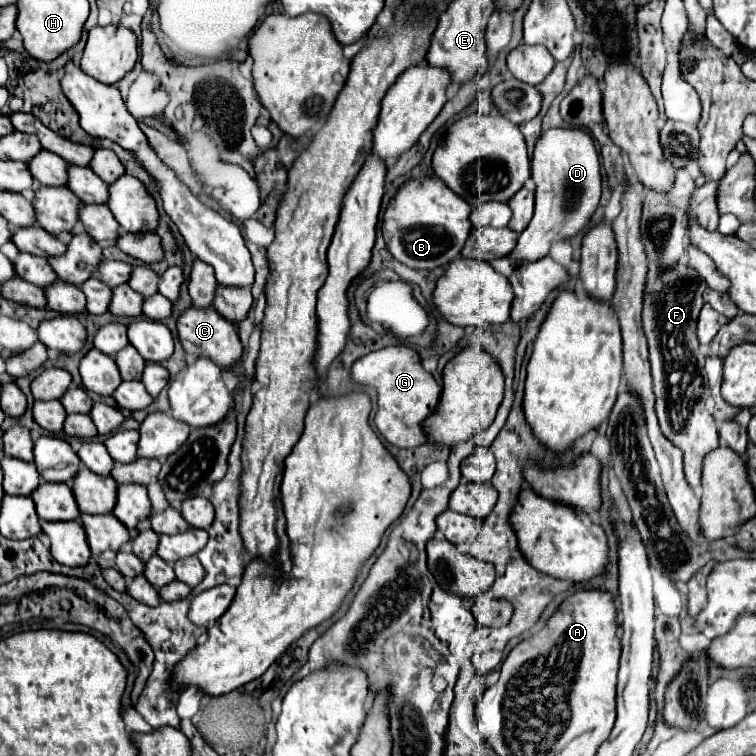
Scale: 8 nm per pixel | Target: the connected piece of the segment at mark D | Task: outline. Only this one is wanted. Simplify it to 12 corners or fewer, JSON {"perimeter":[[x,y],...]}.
{"perimeter":[[547,130],[533,152],[535,216],[513,268],[581,232],[601,196],[581,130]]}

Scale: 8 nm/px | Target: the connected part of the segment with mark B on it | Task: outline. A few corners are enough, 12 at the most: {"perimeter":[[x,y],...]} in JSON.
{"perimeter":[[431,176],[385,208],[387,250],[433,270],[459,256],[471,206]]}

